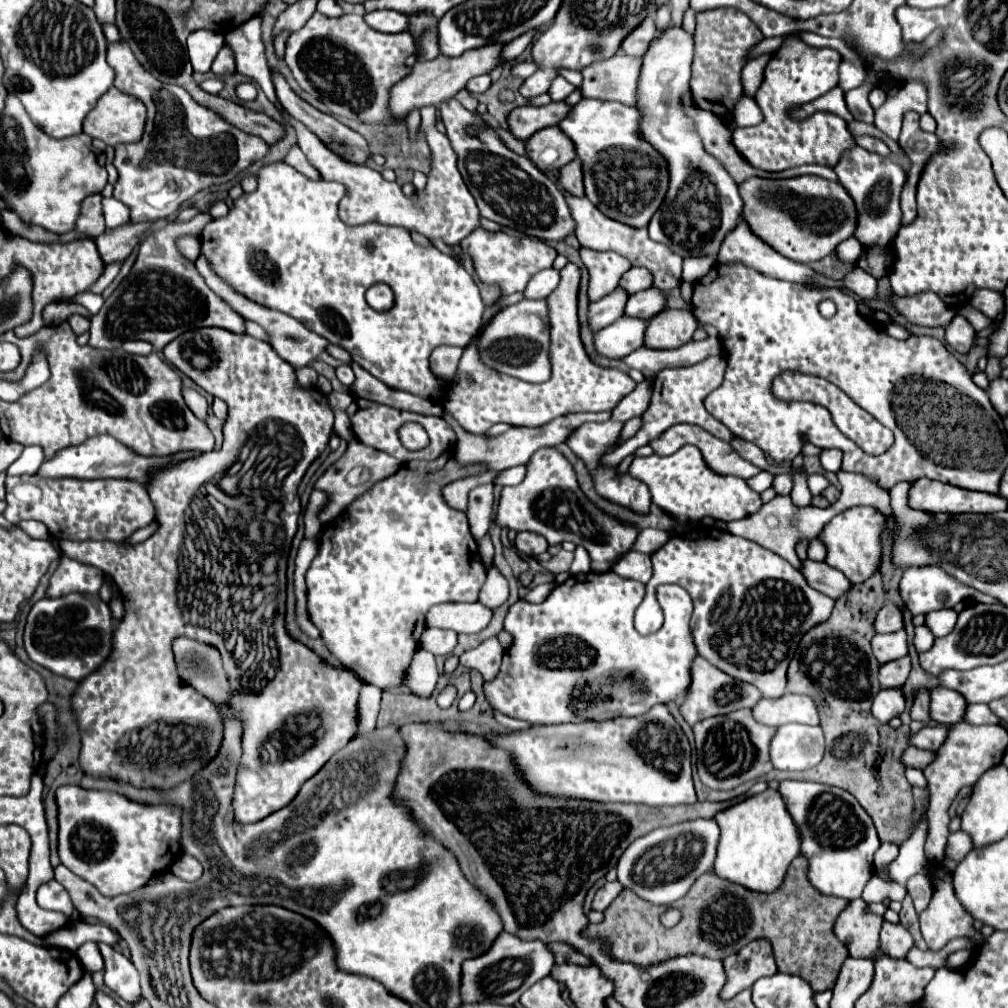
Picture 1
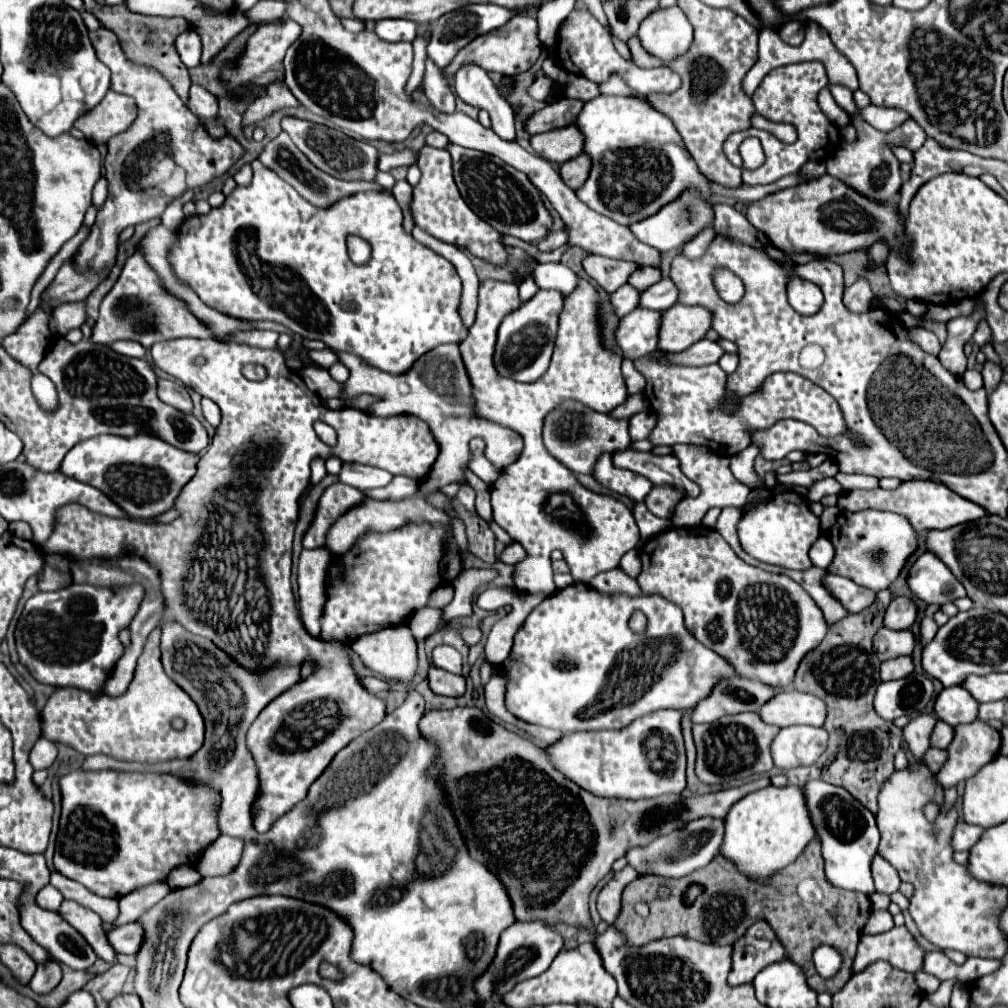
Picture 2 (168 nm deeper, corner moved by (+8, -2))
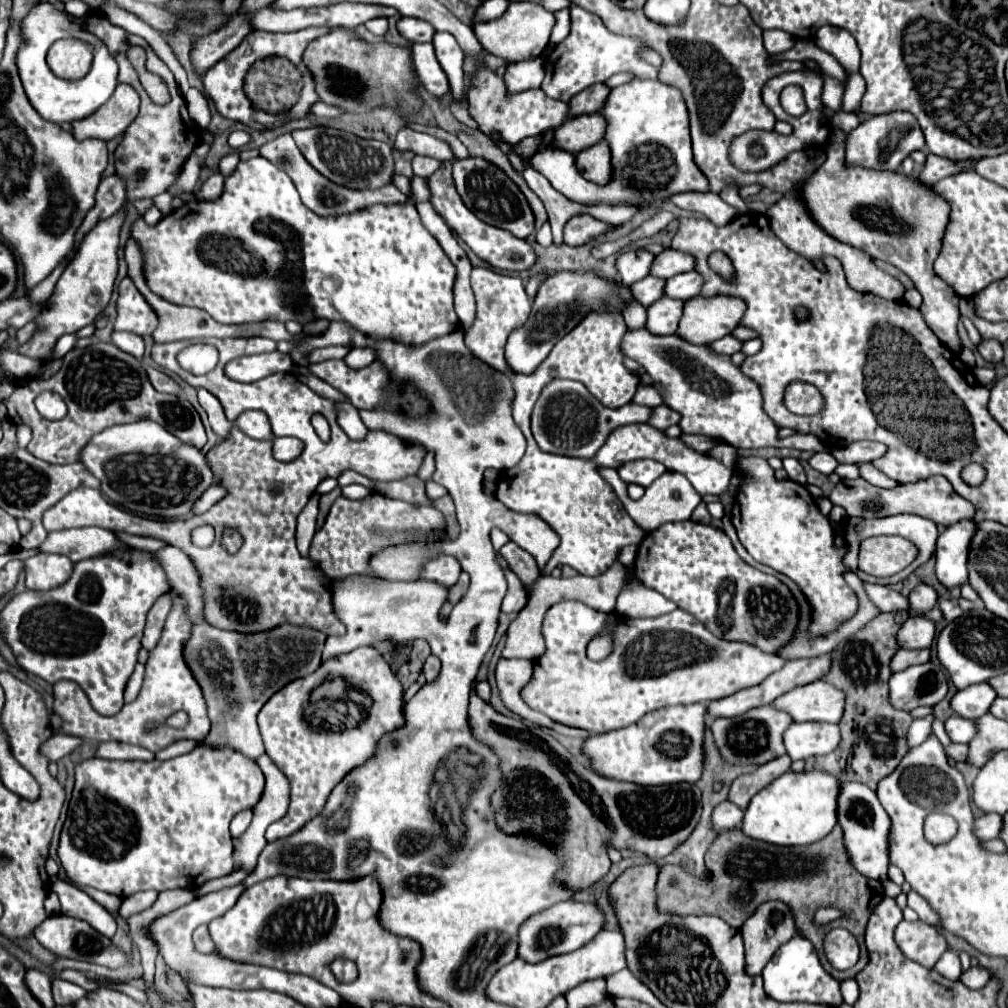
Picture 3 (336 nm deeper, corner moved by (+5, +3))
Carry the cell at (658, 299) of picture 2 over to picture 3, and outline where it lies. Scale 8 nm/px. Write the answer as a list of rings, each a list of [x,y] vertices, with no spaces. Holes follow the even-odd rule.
[[[693,270],[693,272],[685,272],[685,274],[677,274],[669,278],[665,294],[671,298],[679,298],[679,296],[695,298],[701,292],[701,286],[703,286],[703,276]]]

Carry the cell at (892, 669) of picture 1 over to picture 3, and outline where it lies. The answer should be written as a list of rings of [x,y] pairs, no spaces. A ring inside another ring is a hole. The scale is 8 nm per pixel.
[[[901,648],[893,656],[893,660],[891,660],[891,670],[893,672],[901,672],[901,670],[913,666],[913,664],[925,664],[925,662],[929,662],[929,658],[931,658],[931,650],[927,650],[927,648],[925,650],[907,650],[907,648]]]

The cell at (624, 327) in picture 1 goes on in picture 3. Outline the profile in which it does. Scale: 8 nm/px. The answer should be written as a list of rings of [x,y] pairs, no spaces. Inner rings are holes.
[[[663,296],[661,300],[653,302],[647,308],[647,330],[651,330],[651,334],[659,334],[659,336],[667,336],[667,334],[675,334],[677,326],[679,326],[679,318],[681,318],[681,300]]]

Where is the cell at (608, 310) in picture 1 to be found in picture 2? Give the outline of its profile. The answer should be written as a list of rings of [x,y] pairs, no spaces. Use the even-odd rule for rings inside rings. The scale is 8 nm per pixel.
[[[624,285],[624,287],[620,287],[618,291],[614,291],[612,295],[610,295],[610,303],[612,303],[612,307],[614,307],[614,313],[618,315],[618,317],[624,317],[624,315],[628,315],[630,311],[634,311],[636,309],[636,305],[638,305],[638,291],[634,289],[634,287],[630,287],[630,285]]]

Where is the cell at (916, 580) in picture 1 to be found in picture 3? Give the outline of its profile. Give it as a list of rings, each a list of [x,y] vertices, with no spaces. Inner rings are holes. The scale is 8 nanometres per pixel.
[[[973,520],[957,522],[945,528],[937,540],[937,578],[943,586],[953,588],[968,581],[967,560],[971,538],[975,536],[977,524]]]

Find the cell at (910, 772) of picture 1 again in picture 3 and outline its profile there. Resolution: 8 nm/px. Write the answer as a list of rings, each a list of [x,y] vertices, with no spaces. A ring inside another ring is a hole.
[[[931,714],[931,716],[925,716],[925,718],[919,718],[919,720],[915,720],[913,724],[911,724],[911,728],[909,728],[909,732],[911,732],[911,740],[909,740],[909,746],[913,748],[913,746],[919,746],[919,744],[923,744],[931,734],[933,734],[933,730],[931,730],[931,724],[933,724],[933,720],[935,720],[935,716]]]

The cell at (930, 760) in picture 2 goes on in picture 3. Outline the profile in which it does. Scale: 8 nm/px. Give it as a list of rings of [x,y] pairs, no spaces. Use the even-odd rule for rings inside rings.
[[[951,744],[949,748],[945,748],[945,752],[953,762],[965,762],[967,760],[967,744]]]

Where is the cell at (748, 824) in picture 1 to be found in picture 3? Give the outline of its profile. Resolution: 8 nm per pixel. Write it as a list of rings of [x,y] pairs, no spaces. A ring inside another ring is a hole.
[[[815,768],[807,772],[787,772],[751,800],[741,828],[755,840],[779,846],[803,846],[817,842],[837,824],[839,786],[839,778],[825,770]]]

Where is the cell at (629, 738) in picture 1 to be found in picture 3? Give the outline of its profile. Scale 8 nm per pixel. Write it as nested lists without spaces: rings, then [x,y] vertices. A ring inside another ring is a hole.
[[[705,704],[667,706],[645,714],[627,728],[589,736],[583,744],[583,752],[589,756],[593,768],[607,778],[643,786],[697,782],[705,762],[705,716]]]

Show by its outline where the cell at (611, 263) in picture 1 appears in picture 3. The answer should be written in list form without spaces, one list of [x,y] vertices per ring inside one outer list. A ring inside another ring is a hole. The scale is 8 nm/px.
[[[631,248],[631,250],[623,252],[617,258],[617,270],[619,270],[623,282],[633,284],[633,282],[645,278],[651,270],[653,258],[655,256],[649,250],[643,250],[643,248]]]

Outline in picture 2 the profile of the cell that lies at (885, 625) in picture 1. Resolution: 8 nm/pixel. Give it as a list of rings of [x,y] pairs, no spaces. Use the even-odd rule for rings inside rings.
[[[894,597],[884,613],[884,627],[908,629],[916,619],[916,605],[906,597]]]

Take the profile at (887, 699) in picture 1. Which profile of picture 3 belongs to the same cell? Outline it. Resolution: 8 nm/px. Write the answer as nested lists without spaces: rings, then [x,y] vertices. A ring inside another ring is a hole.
[[[935,662],[909,666],[903,672],[895,672],[889,680],[889,688],[891,704],[907,712],[917,706],[935,706],[949,692],[947,674],[943,666]]]

